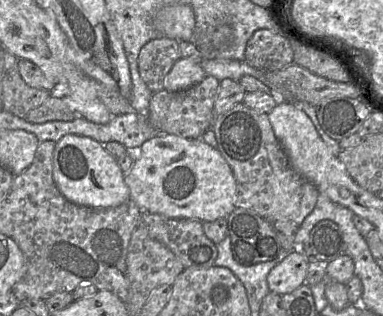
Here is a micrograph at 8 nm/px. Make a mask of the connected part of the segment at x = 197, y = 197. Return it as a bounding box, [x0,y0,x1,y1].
[125,133,236,222]

